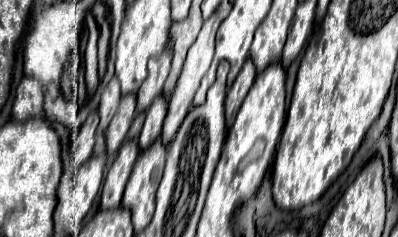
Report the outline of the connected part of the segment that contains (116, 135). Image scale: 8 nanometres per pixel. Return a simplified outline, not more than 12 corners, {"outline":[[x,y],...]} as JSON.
{"outline":[[136,94],[122,96],[106,132],[108,154],[124,142],[136,110]]}

